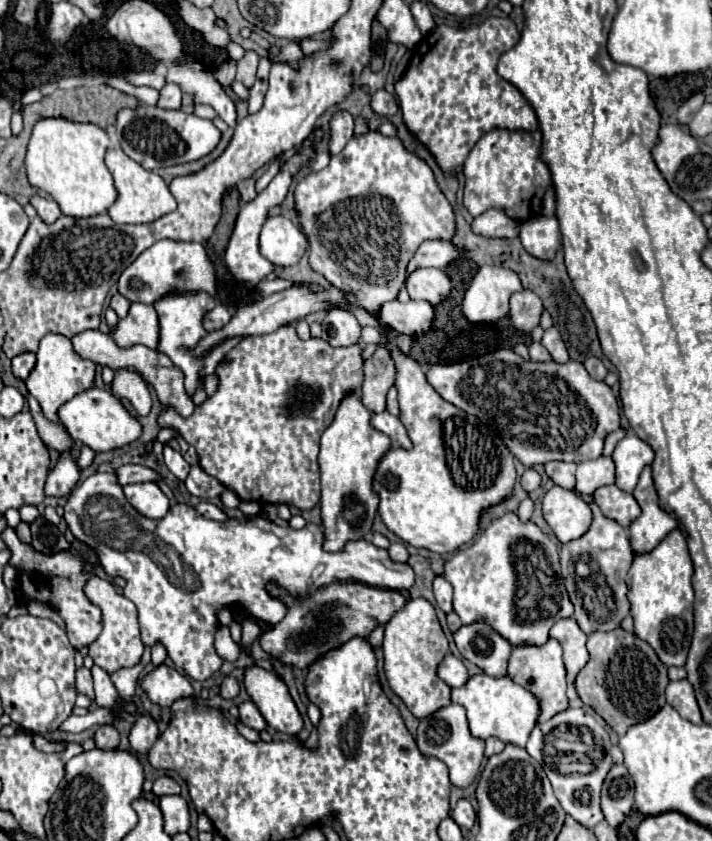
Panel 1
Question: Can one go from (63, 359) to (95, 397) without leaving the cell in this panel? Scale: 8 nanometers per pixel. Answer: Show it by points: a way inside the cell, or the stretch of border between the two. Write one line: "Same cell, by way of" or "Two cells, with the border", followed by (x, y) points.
Two cells, with the border (61, 423), (58, 416), (60, 406), (74, 398), (76, 394), (94, 387)

